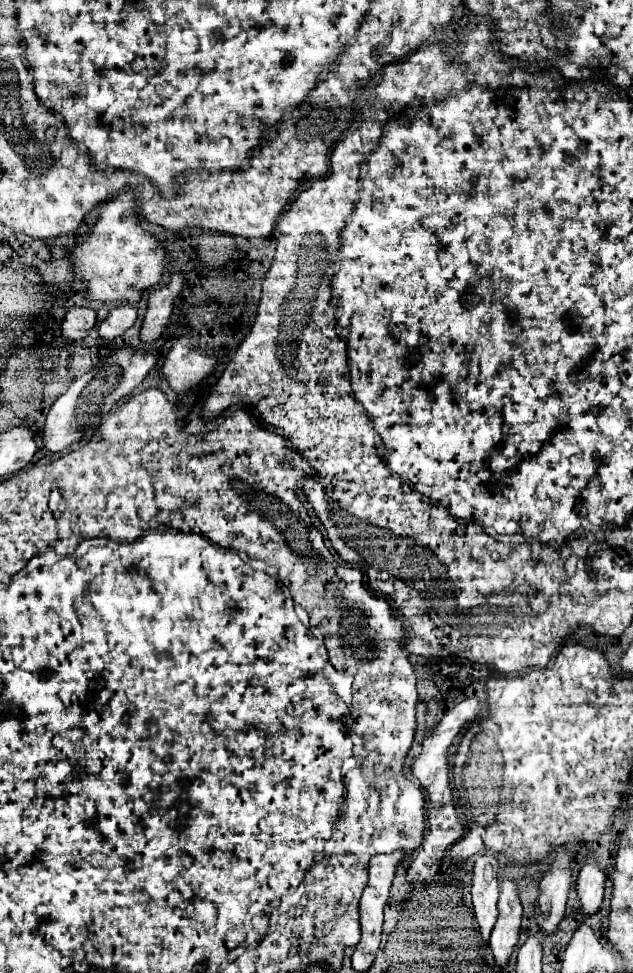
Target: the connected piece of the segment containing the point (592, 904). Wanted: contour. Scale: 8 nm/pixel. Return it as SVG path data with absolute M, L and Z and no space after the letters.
M586 862L576 880L576 892L580 896L580 908L584 914L594 914L602 906L606 874L596 862Z

